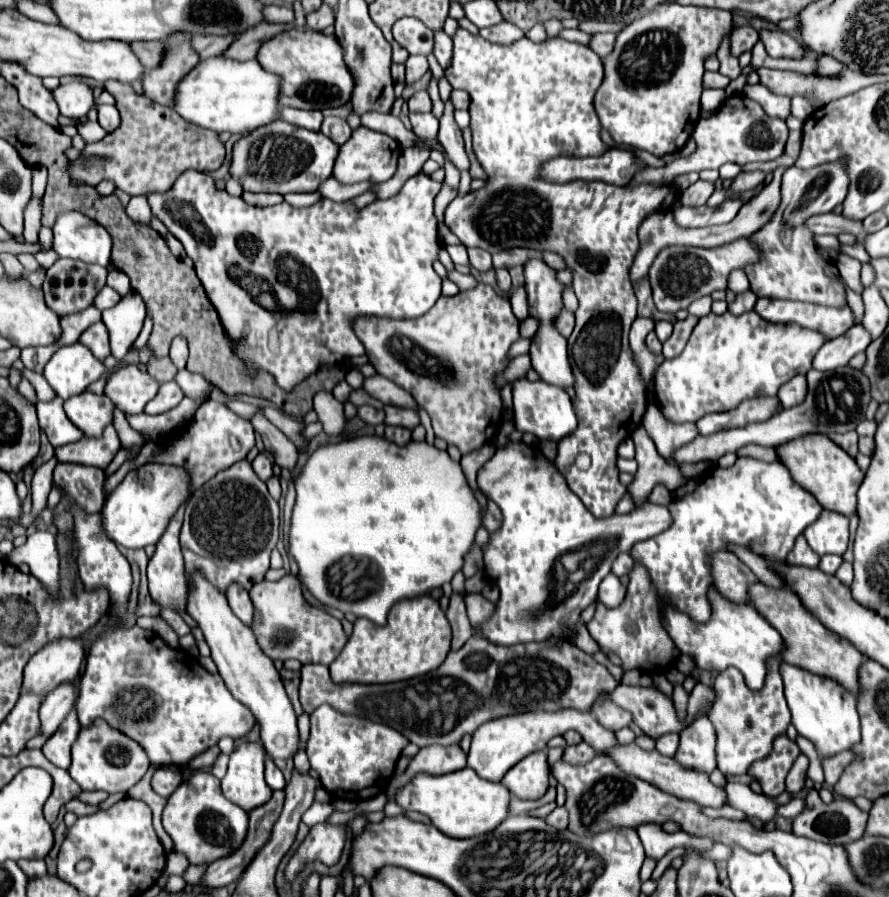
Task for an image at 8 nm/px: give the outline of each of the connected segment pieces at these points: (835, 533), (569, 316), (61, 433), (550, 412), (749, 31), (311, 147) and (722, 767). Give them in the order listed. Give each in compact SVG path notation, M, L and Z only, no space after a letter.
M824 510L820 518L814 524L810 524L808 530L804 530L804 538L818 556L842 556L848 548L848 520L846 516Z
M562 308L560 310L560 314L556 316L556 330L562 334L562 336L570 336L570 332L572 332L572 328L574 328L574 312L572 310L568 310L568 308Z
M58 396L50 402L36 402L36 410L38 410L40 428L46 432L48 440L54 448L76 442L84 436L64 414L62 400Z
M520 378L514 382L514 422L520 432L534 434L540 440L558 442L576 430L576 412L566 390L542 380L528 382L526 378Z
M742 26L742 28L736 28L732 34L730 34L730 54L734 58L738 58L742 52L746 50L752 50L752 46L758 42L758 32L750 26Z
M276 120L268 126L256 128L236 142L230 174L248 192L316 192L320 184L332 176L338 152L340 146L322 132Z
M776 660L770 662L768 680L764 688L758 692L746 686L742 672L736 668L728 668L726 672L720 672L714 682L714 688L716 688L716 700L710 720L718 732L718 742L716 742L718 770L728 774L746 774L748 764L768 756L768 752L772 750L772 740L778 734L786 732L786 726L790 724L790 710L786 706L778 662Z

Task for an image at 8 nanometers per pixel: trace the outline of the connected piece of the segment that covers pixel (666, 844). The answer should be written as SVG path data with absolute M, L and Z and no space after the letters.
M640 824L640 828L636 828L642 846L646 850L646 856L660 860L668 850L672 848L696 848L696 850L710 850L714 846L712 838L698 838L692 836L688 832L664 832L660 824Z

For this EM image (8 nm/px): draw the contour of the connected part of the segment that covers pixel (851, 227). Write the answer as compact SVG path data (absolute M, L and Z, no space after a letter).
M828 212L828 214L818 214L818 216L810 216L804 222L806 228L810 228L814 234L842 234L842 232L850 232L858 238L858 242L864 242L866 232L862 230L862 222L856 220L848 220L844 216L838 216L836 212Z

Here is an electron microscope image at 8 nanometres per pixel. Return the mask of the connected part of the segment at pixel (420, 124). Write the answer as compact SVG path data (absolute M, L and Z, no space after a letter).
M410 112L410 122L420 138L436 138L438 118L432 112Z

